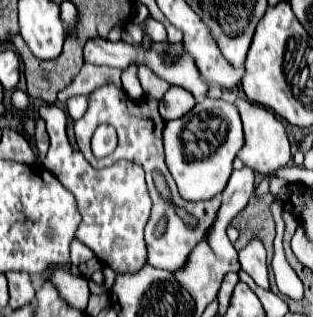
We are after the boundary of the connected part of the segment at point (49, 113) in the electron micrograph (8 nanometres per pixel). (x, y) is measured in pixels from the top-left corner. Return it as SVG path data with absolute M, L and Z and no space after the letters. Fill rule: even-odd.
M43 104L39 108L39 116L47 122L47 132L51 138L49 152L43 160L43 166L61 180L67 190L77 198L79 212L83 216L83 222L77 230L77 240L87 244L95 256L109 268L113 268L117 274L121 272L135 272L141 266L145 266L145 240L143 240L143 228L151 214L151 198L145 186L145 174L143 168L129 160L119 160L113 166L107 166L103 170L95 170L81 152L75 152L67 140L65 126L67 126L67 114L55 104Z

